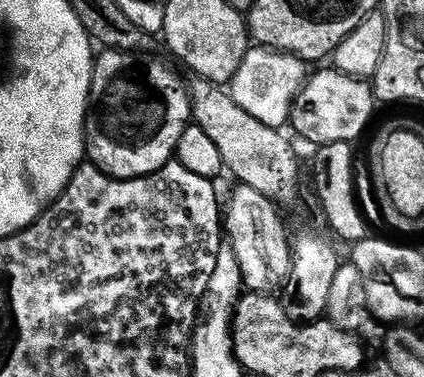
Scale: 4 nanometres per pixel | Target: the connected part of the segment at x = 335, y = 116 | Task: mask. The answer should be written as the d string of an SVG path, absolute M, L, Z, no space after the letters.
M334 67L319 69L304 80L298 95L292 99L289 125L305 140L312 141L315 147L338 141L351 143L370 123L371 108L376 108L376 105L372 86L364 78L345 75Z

